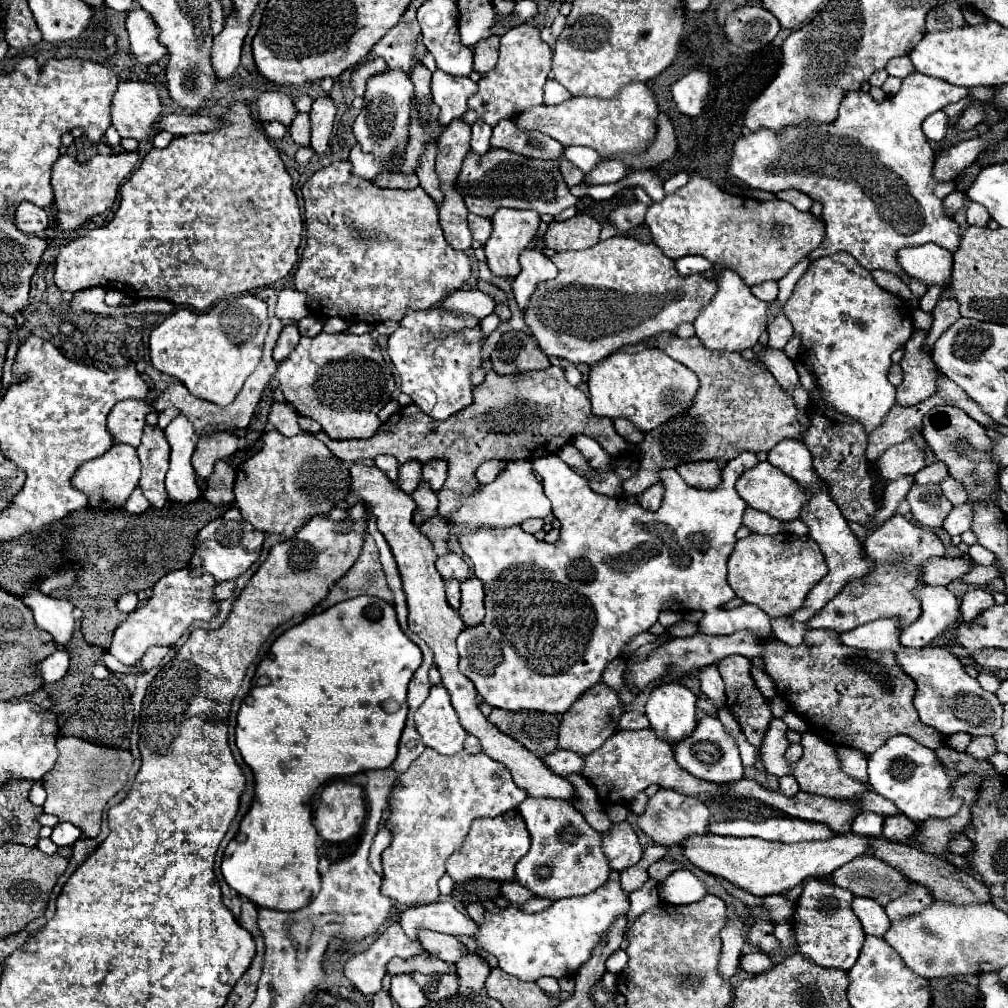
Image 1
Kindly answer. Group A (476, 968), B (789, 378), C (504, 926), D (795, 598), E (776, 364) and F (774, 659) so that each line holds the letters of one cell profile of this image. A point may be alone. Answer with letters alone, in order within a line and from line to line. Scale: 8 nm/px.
A
B E
C
D
F

